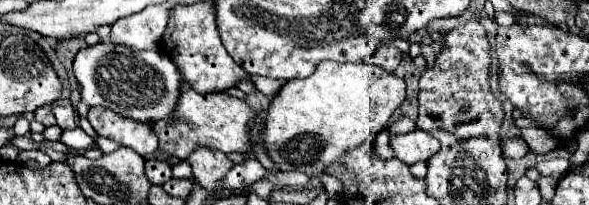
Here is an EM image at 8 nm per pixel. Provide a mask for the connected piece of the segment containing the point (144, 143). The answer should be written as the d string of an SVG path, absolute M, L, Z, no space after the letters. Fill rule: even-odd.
M94 106L88 112L88 120L98 136L106 136L116 140L140 156L148 158L158 150L158 138L152 132L150 124L132 122L130 118L122 118L122 114L114 114L114 110L106 110L102 106Z

